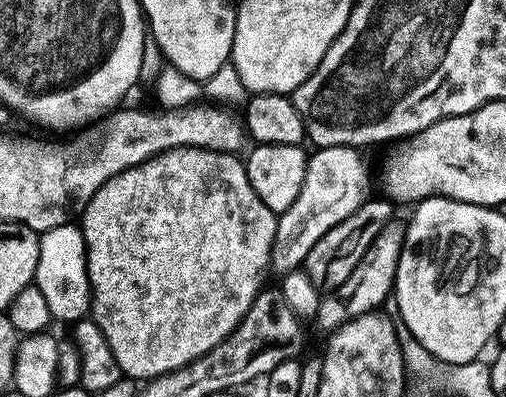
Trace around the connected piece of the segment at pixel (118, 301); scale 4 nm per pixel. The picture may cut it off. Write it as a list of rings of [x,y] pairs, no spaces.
[[[174,147],[171,151],[154,155],[136,167],[125,169],[109,181],[105,181],[105,185],[101,185],[101,189],[97,189],[97,193],[93,193],[91,200],[82,208],[81,230],[87,246],[87,275],[89,278],[95,275],[95,285],[91,288],[89,315],[90,318],[99,315],[95,324],[101,329],[101,333],[105,333],[105,341],[109,341],[109,349],[113,349],[117,365],[121,365],[126,378],[136,381],[150,381],[158,379],[161,375],[170,375],[172,371],[179,371],[194,359],[209,353],[209,349],[213,349],[221,341],[225,341],[225,337],[233,333],[235,326],[243,320],[245,313],[253,305],[264,286],[263,274],[271,267],[271,246],[275,240],[277,215],[267,208],[261,197],[257,197],[247,176],[244,160],[235,153],[203,151],[196,154],[199,156],[191,163],[191,155],[192,148]]]

